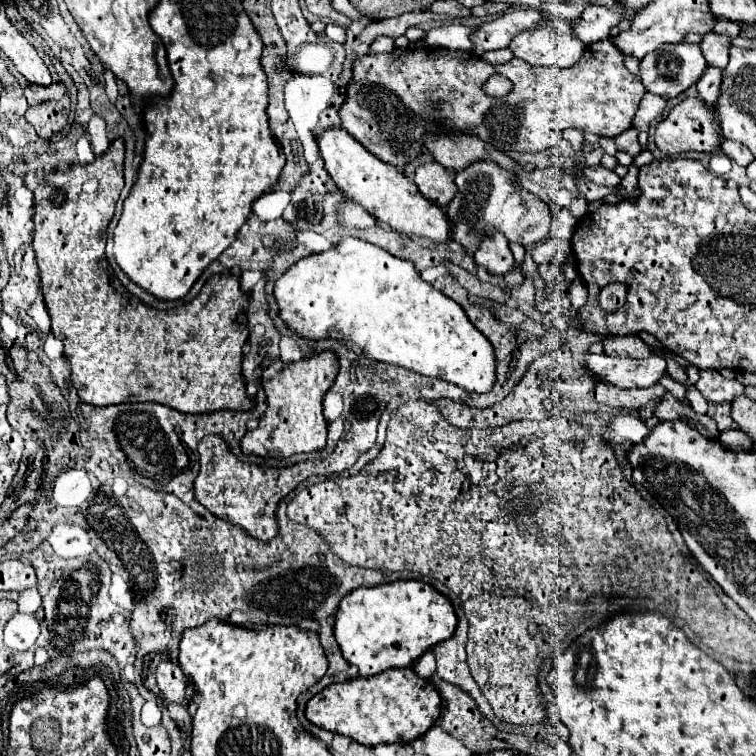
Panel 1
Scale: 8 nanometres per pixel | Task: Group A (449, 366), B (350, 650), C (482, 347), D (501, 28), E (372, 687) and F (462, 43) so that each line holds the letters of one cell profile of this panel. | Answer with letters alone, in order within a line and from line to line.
A C
B
D
E
F

